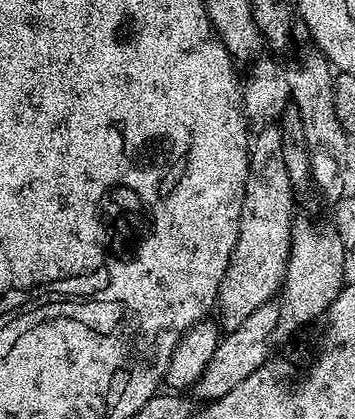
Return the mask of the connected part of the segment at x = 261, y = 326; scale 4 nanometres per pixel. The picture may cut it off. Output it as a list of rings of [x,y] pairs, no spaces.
[[[275,302],[257,306],[257,310],[253,310],[253,314],[249,314],[235,332],[228,332],[220,339],[217,350],[213,350],[213,358],[209,358],[209,366],[205,366],[195,384],[193,392],[196,397],[199,395],[203,402],[225,398],[233,386],[245,382],[249,374],[256,372],[269,359],[267,347],[271,344],[271,335],[276,335],[279,327],[279,309],[280,305]]]

